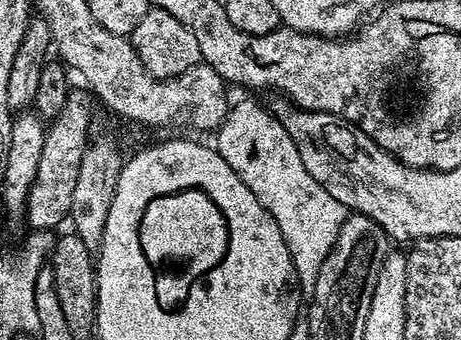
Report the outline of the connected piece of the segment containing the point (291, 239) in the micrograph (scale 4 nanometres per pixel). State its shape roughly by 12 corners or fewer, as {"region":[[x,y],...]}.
{"region":[[266,106],[213,146],[277,221],[304,292],[349,214]]}

